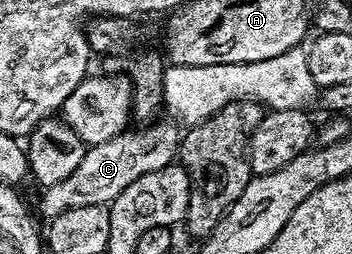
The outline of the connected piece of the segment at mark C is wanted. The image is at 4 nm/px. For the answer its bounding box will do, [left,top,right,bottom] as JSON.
[39,119,181,221]

